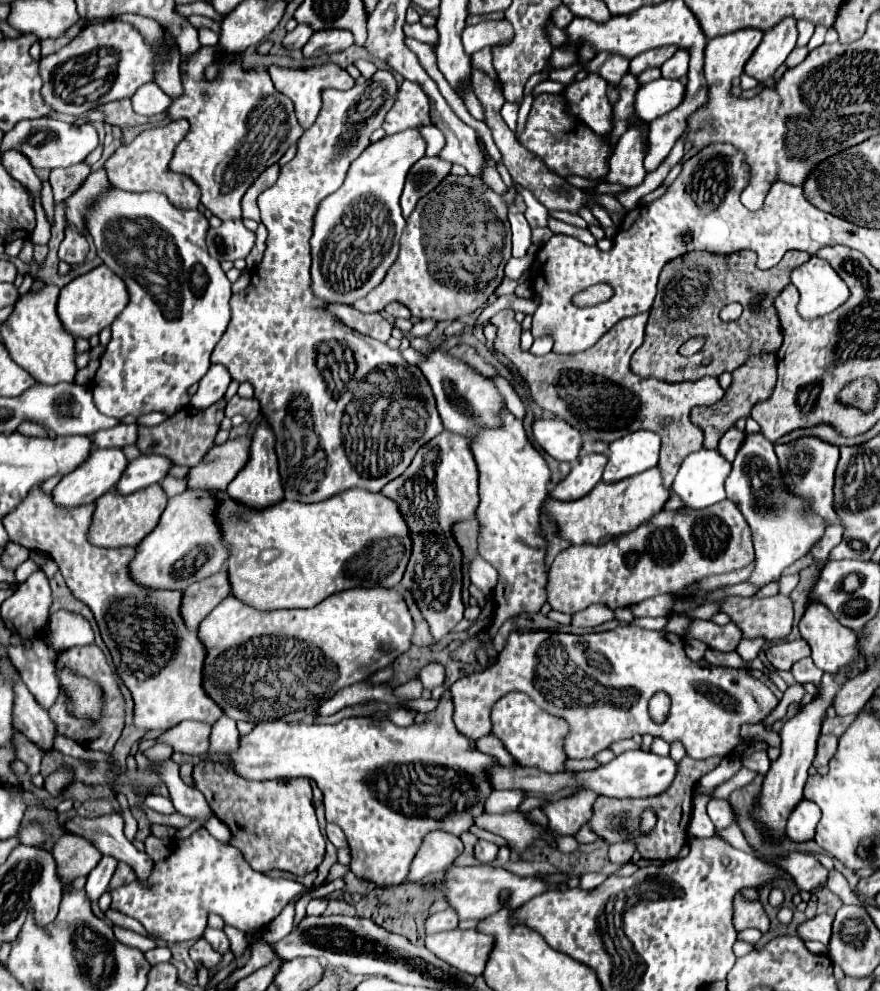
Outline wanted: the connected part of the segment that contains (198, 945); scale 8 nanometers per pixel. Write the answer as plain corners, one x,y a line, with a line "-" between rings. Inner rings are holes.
199,938
199,940
191,946
189,956
191,956
191,960
193,960
197,966
205,966
205,968
213,968
213,966
221,960
221,956
215,954
215,950
209,946
209,942
205,942
205,938

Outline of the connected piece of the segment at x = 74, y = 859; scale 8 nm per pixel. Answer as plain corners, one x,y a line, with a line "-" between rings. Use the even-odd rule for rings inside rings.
65,834
57,840
53,848
53,858
57,862
57,874
63,882
71,882
79,876
87,876
93,866
101,860
101,852
85,838

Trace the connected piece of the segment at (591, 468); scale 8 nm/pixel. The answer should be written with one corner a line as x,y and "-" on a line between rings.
581,454
577,462
571,464
569,476
565,476
553,490
551,498
555,500
577,500
593,490
593,486
601,480
603,468
607,464
605,454

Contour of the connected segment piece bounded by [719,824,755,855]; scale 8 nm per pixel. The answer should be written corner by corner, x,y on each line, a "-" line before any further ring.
735,824
729,826
729,828
725,828
725,830
721,830
719,834
721,834
731,846
735,846
735,848
739,848
739,850
743,850
743,852
747,854
755,854
755,851
749,846
749,842
745,840
743,832
741,832
739,828
735,828

